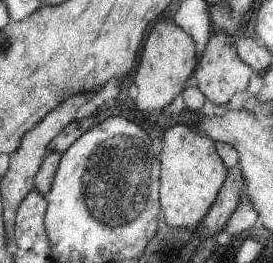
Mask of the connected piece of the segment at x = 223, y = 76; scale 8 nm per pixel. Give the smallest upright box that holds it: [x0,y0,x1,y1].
[183,33,253,111]

